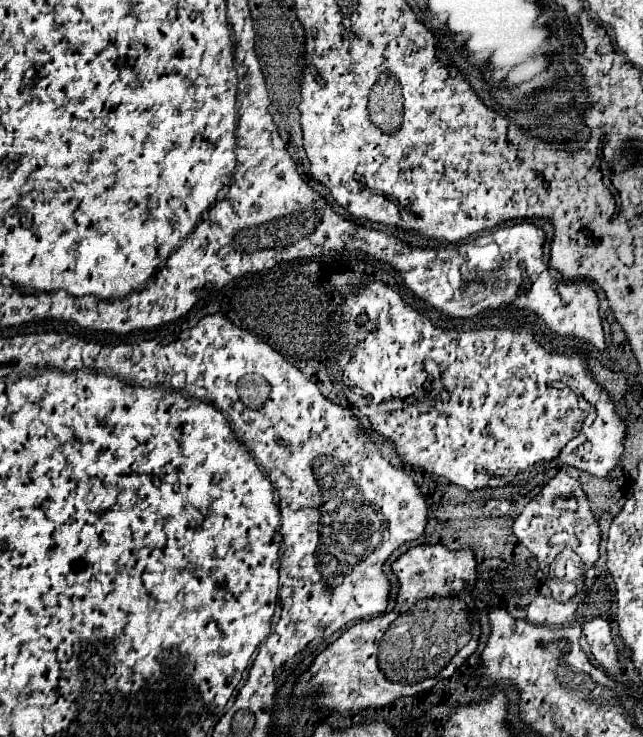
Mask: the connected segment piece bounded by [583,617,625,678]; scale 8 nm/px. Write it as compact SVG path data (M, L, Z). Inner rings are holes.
M601 617L583 624L583 632L585 632L586 640L591 646L593 657L601 664L601 668L609 674L609 676L623 676L625 670L621 668L618 661L618 651L613 636L611 636L611 628L609 622Z

